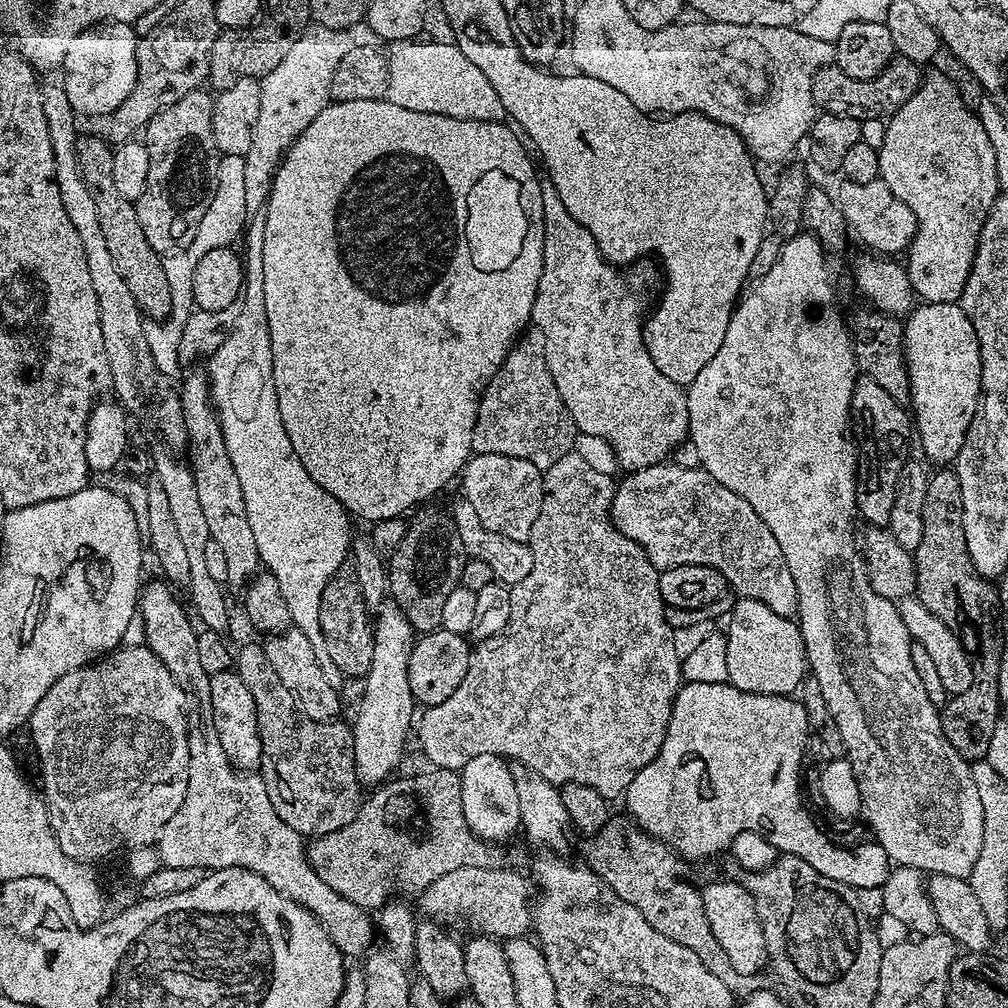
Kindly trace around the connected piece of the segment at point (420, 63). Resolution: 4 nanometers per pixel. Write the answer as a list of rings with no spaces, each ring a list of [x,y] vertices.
[[[448,42],[441,48],[412,47],[416,46],[397,47],[400,49],[388,56],[390,82],[387,100],[406,106],[406,110],[446,114],[450,118],[495,124],[505,119],[506,113],[502,102],[498,102],[498,94],[494,94],[494,86],[486,82],[486,74],[482,74],[455,43]]]

